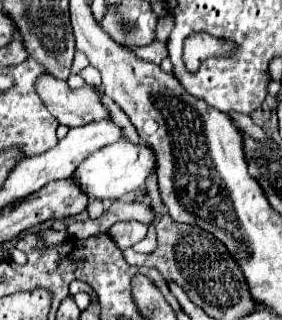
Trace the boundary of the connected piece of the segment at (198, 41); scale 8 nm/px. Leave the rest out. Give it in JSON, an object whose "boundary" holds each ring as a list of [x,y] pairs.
{"boundary":[[[195,32],[195,34],[187,36],[183,42],[183,64],[193,74],[193,72],[197,72],[197,68],[201,66],[203,60],[213,58],[213,56],[217,56],[217,58],[229,56],[235,50],[237,50],[237,44],[233,44],[233,40],[215,38],[207,32]]]}

